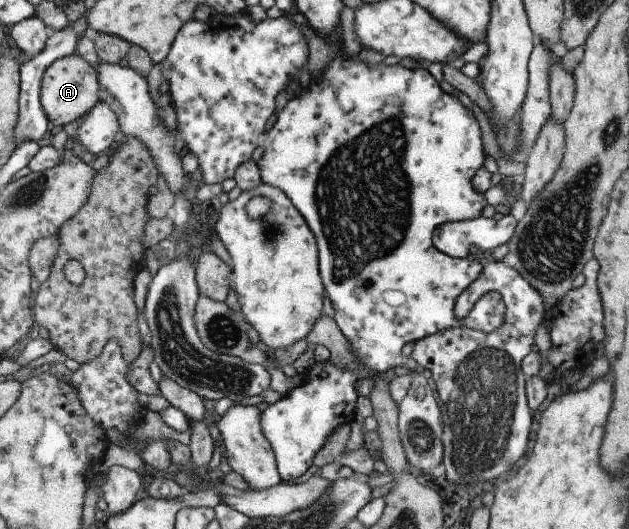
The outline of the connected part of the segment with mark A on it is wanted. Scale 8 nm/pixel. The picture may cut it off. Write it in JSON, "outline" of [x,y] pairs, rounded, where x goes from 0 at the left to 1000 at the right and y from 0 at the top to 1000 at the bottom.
{"outline":[[[124,102],[87,112],[68,134],[64,155],[64,195],[75,227],[87,238],[122,231],[156,193],[157,161],[149,129]]]}

